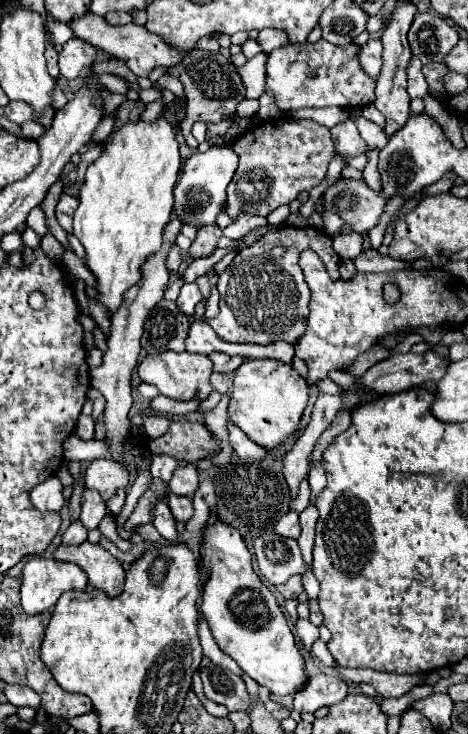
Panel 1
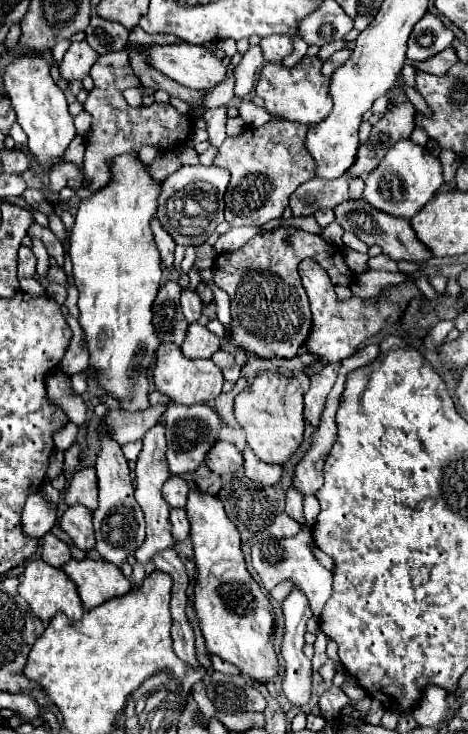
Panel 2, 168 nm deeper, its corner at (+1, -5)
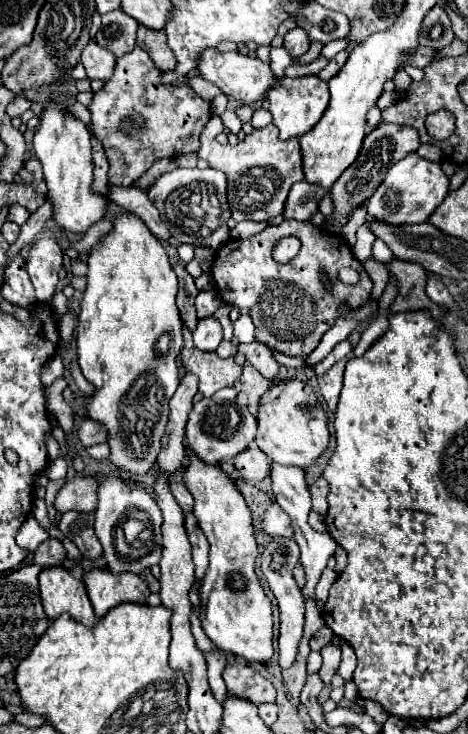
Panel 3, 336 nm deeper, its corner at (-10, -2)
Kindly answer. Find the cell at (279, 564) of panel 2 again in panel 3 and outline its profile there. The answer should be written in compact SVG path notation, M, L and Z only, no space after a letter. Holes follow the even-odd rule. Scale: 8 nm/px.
M274 538L270 544L264 546L264 552L260 556L260 570L268 582L268 588L276 596L278 608L280 608L280 636L278 636L280 670L286 670L294 664L294 658L298 654L298 644L300 644L302 632L304 632L304 596L292 576L292 568L296 566L298 560L300 560L300 550L292 538Z

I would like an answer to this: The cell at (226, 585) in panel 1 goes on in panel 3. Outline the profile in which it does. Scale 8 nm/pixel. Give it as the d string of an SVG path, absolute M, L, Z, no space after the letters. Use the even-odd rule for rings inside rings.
M192 450L186 452L190 462L184 470L184 484L194 496L194 516L198 520L198 526L210 542L210 566L200 588L200 596L206 596L200 612L202 628L220 650L238 654L248 662L254 660L268 664L274 654L274 620L272 604L254 572L258 546L254 540L250 508L234 482L220 470L218 464L204 464L200 458L196 458L196 454L192 454Z

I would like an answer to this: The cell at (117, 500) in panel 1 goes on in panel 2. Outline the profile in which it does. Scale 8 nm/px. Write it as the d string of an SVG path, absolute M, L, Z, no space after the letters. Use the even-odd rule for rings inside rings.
M99 433L101 451L97 455L97 479L99 479L99 507L95 509L93 523L95 523L95 549L101 557L113 565L121 565L127 559L127 553L135 551L145 539L145 519L143 511L133 497L133 481L129 461L121 451L121 443L113 441L109 433Z

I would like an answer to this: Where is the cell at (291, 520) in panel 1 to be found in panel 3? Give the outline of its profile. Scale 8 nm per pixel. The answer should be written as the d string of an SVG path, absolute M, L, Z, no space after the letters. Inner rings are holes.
M270 502L270 506L266 508L264 520L262 520L262 530L270 536L286 536L286 538L294 536L288 514L284 514L284 510L280 510L280 506L276 502Z

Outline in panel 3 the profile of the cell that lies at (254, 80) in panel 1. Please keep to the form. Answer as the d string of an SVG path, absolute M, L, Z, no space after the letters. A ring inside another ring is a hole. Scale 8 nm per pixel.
M260 108L260 110L256 110L254 112L254 118L252 118L252 128L264 128L264 126L268 126L272 122L272 116L270 116L270 112L268 110L264 110L264 108Z

